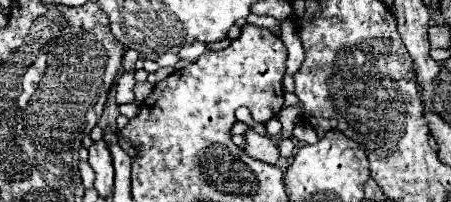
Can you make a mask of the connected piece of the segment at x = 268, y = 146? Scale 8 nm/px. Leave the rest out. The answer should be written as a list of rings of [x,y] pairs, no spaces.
[[[253,129],[245,131],[243,151],[253,159],[259,159],[259,161],[265,161],[271,165],[275,165],[279,159],[279,147],[269,137],[263,137],[263,135],[255,133]]]

